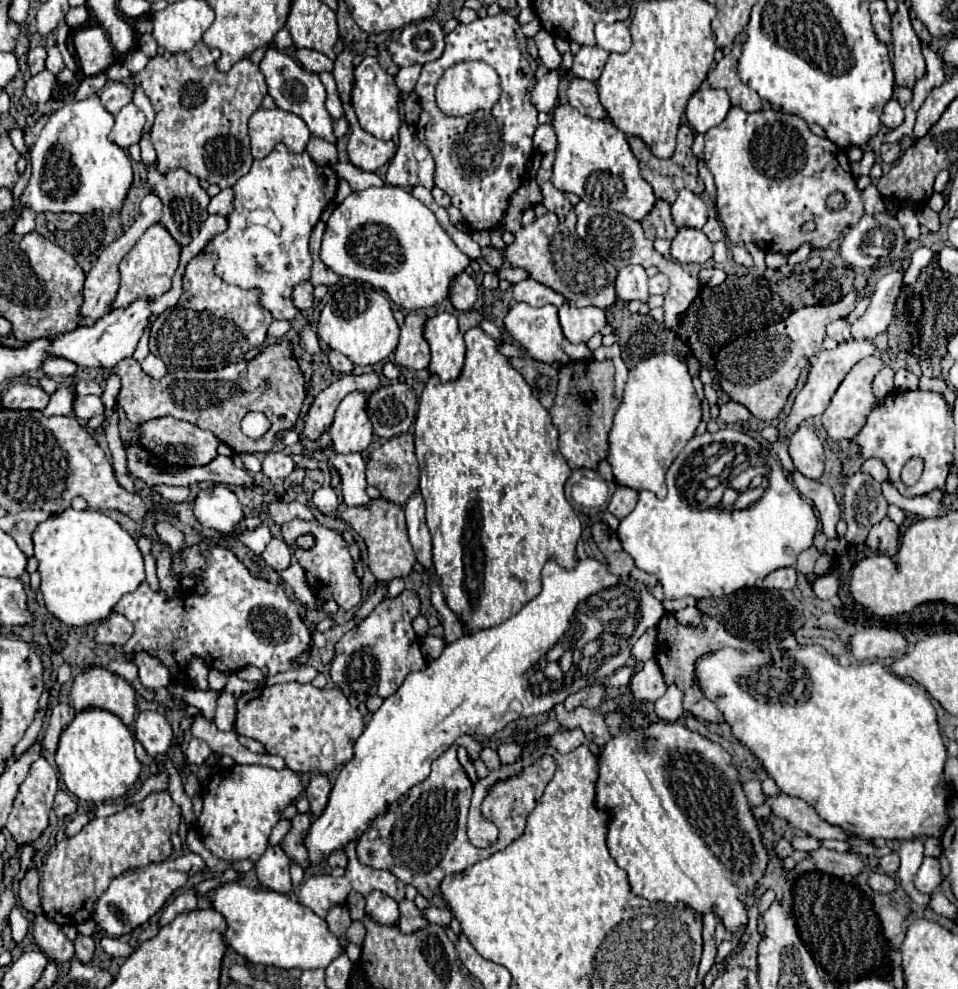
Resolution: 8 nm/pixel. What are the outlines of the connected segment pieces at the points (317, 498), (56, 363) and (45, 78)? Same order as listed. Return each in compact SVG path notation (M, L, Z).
M318 488L316 492L314 492L314 496L312 496L312 504L322 512L322 514L326 514L326 516L330 516L330 514L334 514L336 510L338 510L338 496L336 496L336 492L332 490L332 488Z
M48 356L42 364L42 370L50 376L50 378L56 378L56 376L72 376L76 372L76 364L62 358L62 356Z
M42 70L40 74L32 76L26 82L24 96L30 98L34 104L46 104L50 100L54 84L56 84L56 76L52 76L48 70Z

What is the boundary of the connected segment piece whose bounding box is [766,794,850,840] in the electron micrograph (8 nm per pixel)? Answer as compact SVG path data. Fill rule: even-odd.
M778 794L774 798L766 798L768 804L772 806L772 812L780 818L786 818L792 826L804 830L806 834L826 840L826 838L836 838L836 840L850 840L850 834L840 828L824 822L814 808L810 808L806 802L800 798L790 798L786 794Z

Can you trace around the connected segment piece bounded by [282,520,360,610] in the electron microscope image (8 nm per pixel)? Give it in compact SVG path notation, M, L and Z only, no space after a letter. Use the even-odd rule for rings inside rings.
M292 520L286 526L282 526L282 536L284 536L284 542L294 550L294 556L300 562L300 566L306 570L306 582L314 590L314 596L324 600L336 600L338 606L344 610L350 610L360 602L360 578L354 574L354 564L352 564L348 546L340 534L332 532L330 528L324 528L316 520L312 522ZM304 534L314 536L314 546L308 550L296 544L296 540Z

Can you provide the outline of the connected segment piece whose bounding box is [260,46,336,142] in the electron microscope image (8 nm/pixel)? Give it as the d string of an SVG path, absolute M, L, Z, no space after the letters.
M270 46L266 50L266 56L260 62L260 70L266 78L268 94L274 98L274 102L280 110L286 110L286 112L292 112L292 114L300 116L308 124L310 134L320 136L328 142L336 142L336 138L332 134L332 116L326 110L326 90L324 90L320 78L316 74L306 72L300 64L296 64L290 56L276 50L274 46Z

